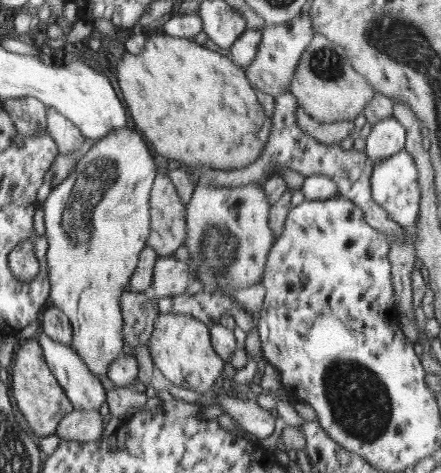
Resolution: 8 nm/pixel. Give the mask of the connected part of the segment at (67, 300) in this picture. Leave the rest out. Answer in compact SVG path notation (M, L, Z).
M115 129L110 135L104 136L101 140L96 141L93 147L78 161L75 171L66 176L56 188L51 189L48 197L43 203L44 221L46 225L45 237L49 239L49 274L52 282L52 291L50 292L51 301L58 309L62 310L64 315L68 316L69 322L73 325L72 344L77 352L81 354L82 361L92 370L94 376L109 375L110 364L114 363L119 355L123 353L123 345L125 342L125 315L121 307L122 295L126 290L130 290L130 280L133 279L134 271L140 263L140 255L144 251L148 233L150 233L150 189L152 189L152 181L156 178L156 167L154 167L154 159L148 153L146 143L142 141L142 137L138 137L136 131L132 129Z

